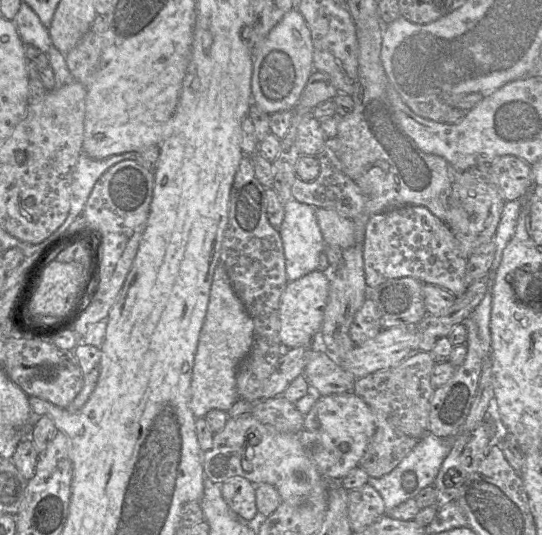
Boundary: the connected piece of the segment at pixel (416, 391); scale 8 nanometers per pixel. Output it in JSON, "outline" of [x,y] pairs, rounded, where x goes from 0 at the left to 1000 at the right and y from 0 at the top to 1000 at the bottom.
{"outline":[[[768,656],[727,686],[705,690],[655,710],[651,733],[679,755],[694,791],[694,807],[662,867],[681,892],[701,893],[720,884],[762,841],[777,819],[792,809],[793,750],[803,729],[795,718],[795,697],[803,680],[793,658]]]}

